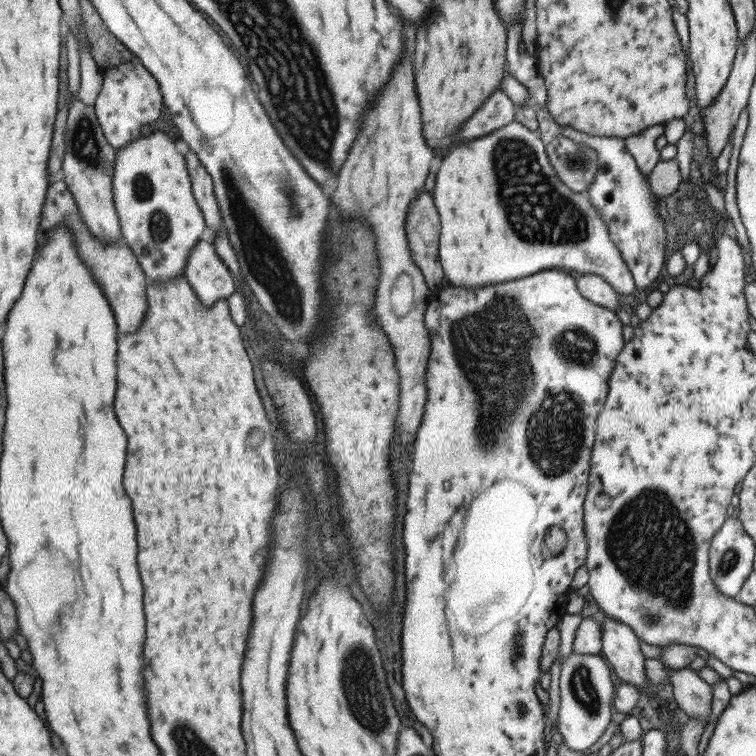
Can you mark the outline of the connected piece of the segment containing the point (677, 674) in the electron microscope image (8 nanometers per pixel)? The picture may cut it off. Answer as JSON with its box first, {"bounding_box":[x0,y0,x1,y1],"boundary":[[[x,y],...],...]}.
{"bounding_box":[669,666,712,726],"boundary":[[[688,666],[671,671],[669,681],[678,708],[688,717],[703,721],[705,726],[710,711],[712,686],[697,677],[696,671]]]}

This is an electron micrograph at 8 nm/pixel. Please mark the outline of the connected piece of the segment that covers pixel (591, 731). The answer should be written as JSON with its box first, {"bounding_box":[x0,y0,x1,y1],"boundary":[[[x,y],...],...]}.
{"bounding_box":[555,653,615,753],"boundary":[[[571,653],[561,663],[558,678],[559,707],[555,726],[563,744],[573,752],[583,753],[605,732],[611,716],[615,679],[609,664],[600,654]]]}

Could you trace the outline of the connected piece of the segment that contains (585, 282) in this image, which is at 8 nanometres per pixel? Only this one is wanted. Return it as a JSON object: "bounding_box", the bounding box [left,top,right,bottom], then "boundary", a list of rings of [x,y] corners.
{"bounding_box":[574,275,623,312],"boundary":[[[575,275],[574,283],[576,284],[576,289],[579,291],[579,294],[581,294],[585,300],[589,300],[589,302],[605,307],[613,312],[615,312],[616,308],[623,308],[623,303],[619,301],[619,295],[601,277]]]}

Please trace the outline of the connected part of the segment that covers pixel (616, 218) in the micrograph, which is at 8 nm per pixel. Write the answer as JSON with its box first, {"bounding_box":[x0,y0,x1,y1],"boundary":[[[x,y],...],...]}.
{"bounding_box":[560,126,665,289],"boundary":[[[560,126],[561,135],[576,144],[592,148],[597,155],[597,170],[583,194],[589,199],[606,224],[609,238],[627,265],[635,288],[644,289],[658,276],[665,262],[665,225],[658,215],[658,197],[651,192],[648,175],[642,175],[637,163],[624,148],[624,140],[616,137],[590,137]]]}

